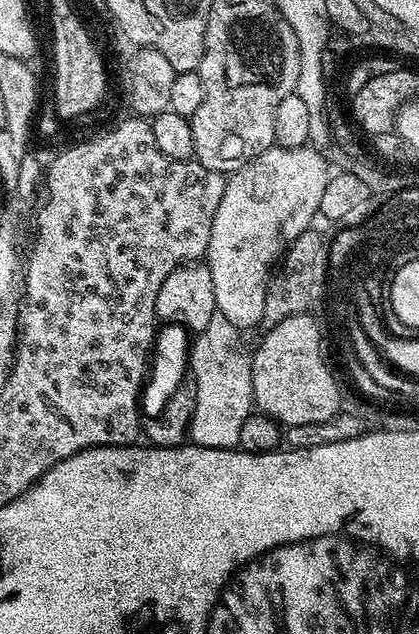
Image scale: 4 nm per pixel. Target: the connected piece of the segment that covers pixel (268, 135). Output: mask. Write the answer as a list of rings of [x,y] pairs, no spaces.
[[[204,74],[201,77],[203,104],[195,108],[189,123],[193,133],[195,161],[203,164],[203,168],[228,176],[275,145],[275,122],[257,122],[253,108],[255,100],[243,98],[247,94],[243,94],[241,90],[219,90],[219,86],[213,84],[215,80],[219,80],[217,76],[219,74]]]

